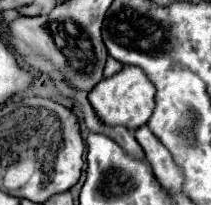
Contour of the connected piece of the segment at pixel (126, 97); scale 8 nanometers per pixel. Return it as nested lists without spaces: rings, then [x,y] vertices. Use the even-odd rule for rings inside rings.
[[[124,67],[120,73],[112,75],[108,79],[102,79],[96,85],[96,89],[90,91],[88,99],[102,123],[106,123],[110,127],[122,125],[128,131],[136,131],[138,127],[146,125],[148,119],[152,117],[154,107],[156,107],[154,95],[156,95],[156,89],[152,87],[150,79],[144,75],[144,71],[140,71],[138,67]]]

